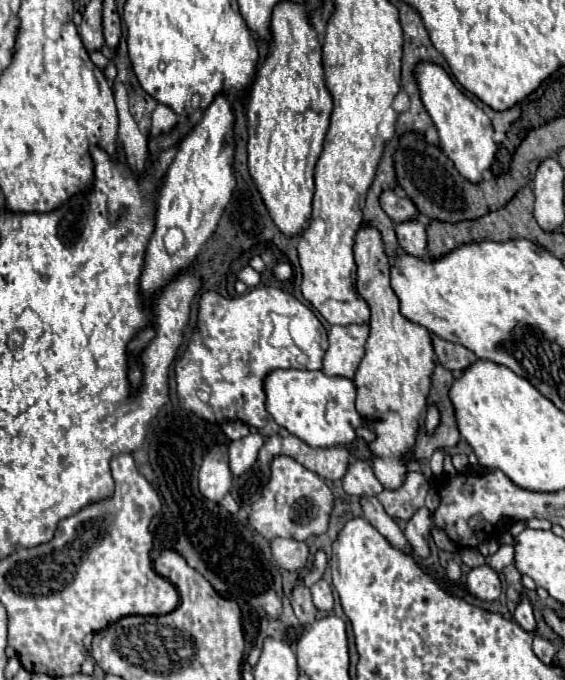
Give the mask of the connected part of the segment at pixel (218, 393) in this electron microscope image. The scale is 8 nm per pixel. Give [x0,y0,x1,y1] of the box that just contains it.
[175,286,327,428]

